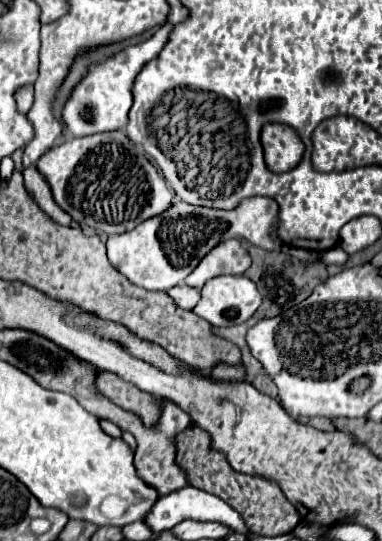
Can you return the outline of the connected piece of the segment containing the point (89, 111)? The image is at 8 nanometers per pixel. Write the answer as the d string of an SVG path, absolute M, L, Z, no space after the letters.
M165 24L143 44L127 46L125 50L117 52L109 60L91 64L87 68L87 74L77 82L77 86L73 88L67 104L61 110L65 128L67 128L69 134L89 136L89 134L97 134L97 132L119 130L119 128L125 126L127 112L129 112L131 102L133 102L133 92L131 92L133 90L133 80L135 80L137 72L143 68L143 62L153 60L161 52L161 48L167 42L167 36L169 36L171 28L173 26Z

